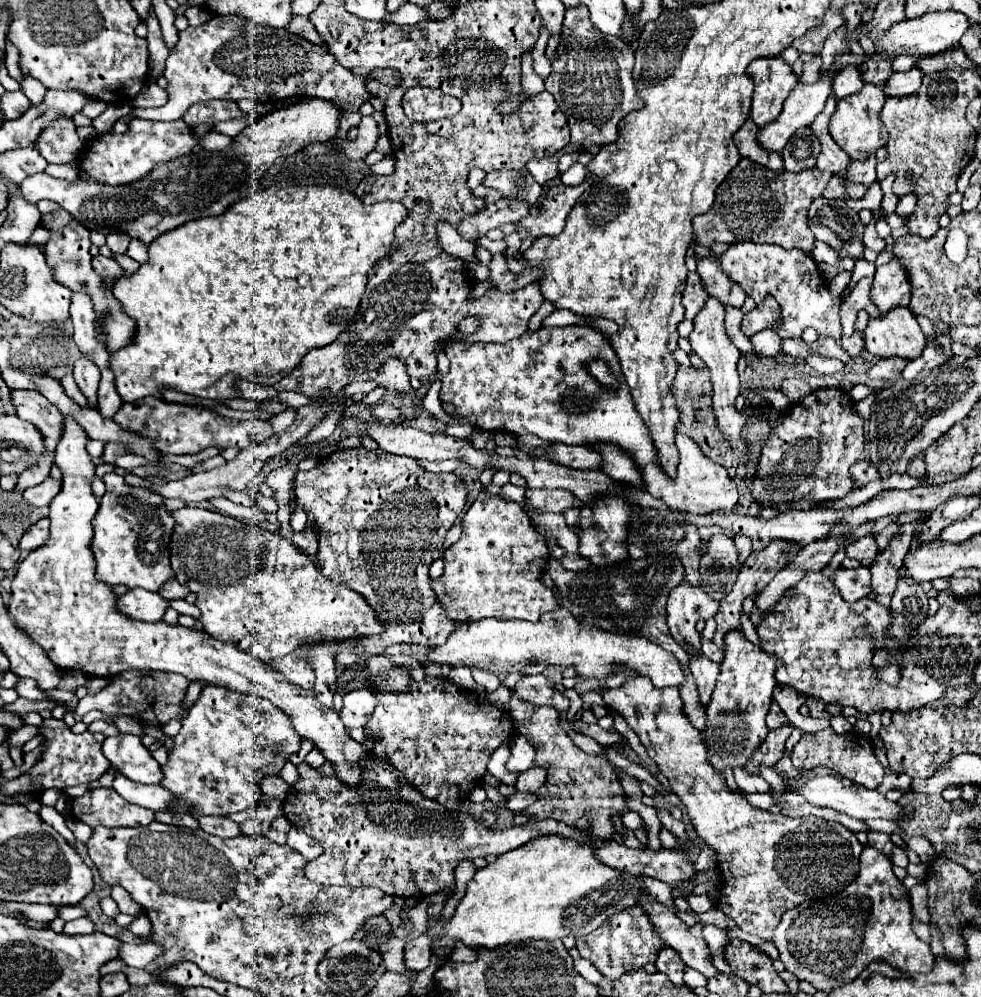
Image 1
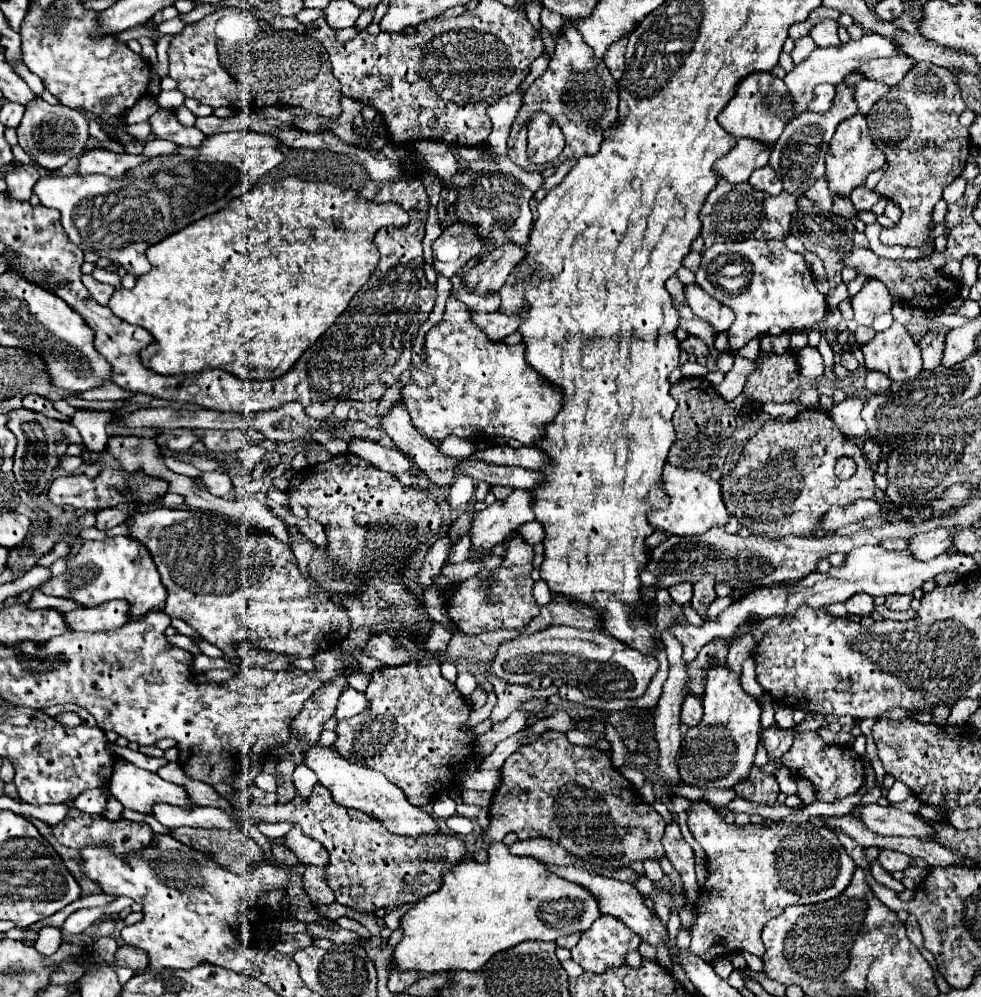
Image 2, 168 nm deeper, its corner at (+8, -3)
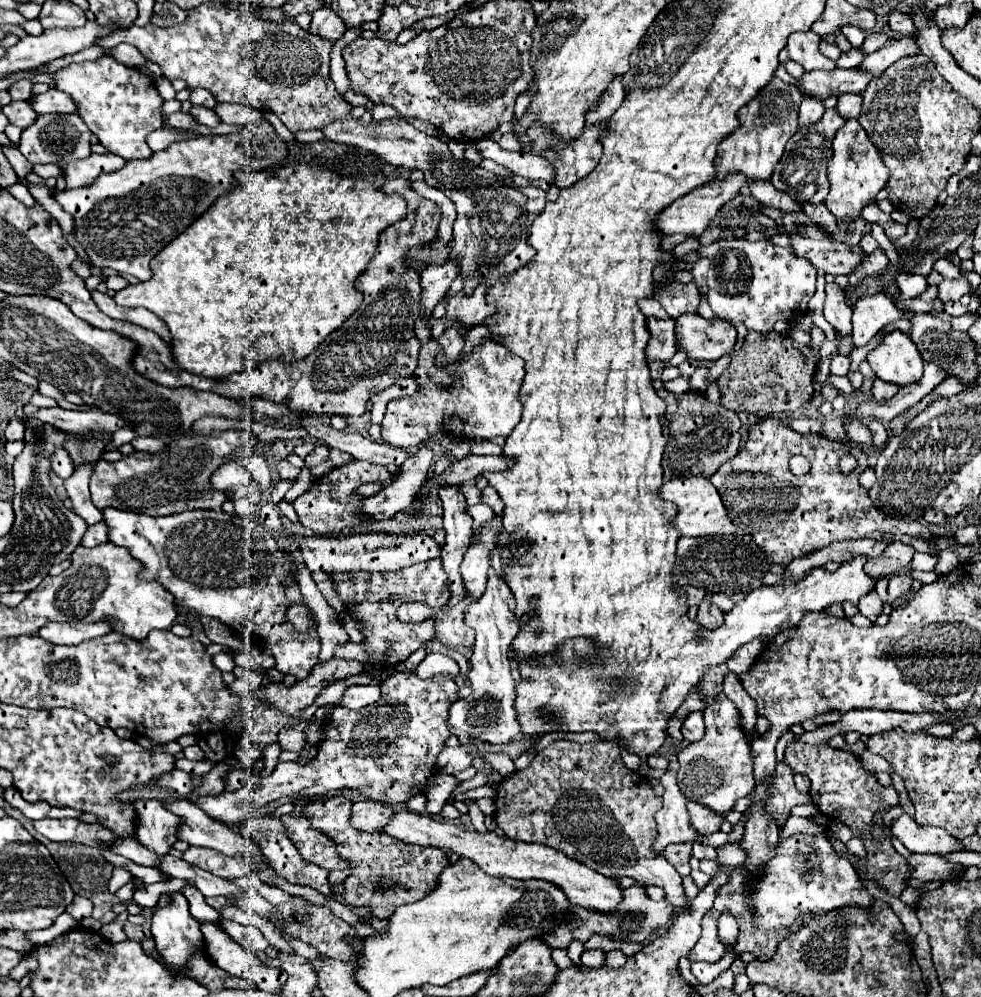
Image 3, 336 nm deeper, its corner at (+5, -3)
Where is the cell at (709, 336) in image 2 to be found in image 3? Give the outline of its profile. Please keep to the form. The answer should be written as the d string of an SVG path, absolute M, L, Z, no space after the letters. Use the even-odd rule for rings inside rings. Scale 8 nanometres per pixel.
M652 297L650 299L642 299L638 307L642 309L642 313L646 317L650 317L650 315L654 315L654 317L666 317L666 311L662 309L662 305L656 299L652 299Z

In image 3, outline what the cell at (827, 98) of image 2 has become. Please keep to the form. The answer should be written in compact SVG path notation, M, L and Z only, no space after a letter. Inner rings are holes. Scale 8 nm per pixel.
M804 97L802 103L800 103L800 107L798 107L798 127L800 129L810 127L816 121L820 121L822 115L824 115L822 101L814 101L812 97Z

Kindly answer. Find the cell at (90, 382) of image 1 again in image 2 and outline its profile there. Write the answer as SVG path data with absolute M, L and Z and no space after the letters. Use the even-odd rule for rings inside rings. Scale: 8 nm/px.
M79 409L75 411L71 421L79 429L79 433L85 437L83 441L91 451L105 451L105 445L107 445L105 425L111 421L109 413Z

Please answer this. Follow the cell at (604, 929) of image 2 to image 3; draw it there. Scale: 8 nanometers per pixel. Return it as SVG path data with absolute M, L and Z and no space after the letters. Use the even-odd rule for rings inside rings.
M596 949L596 951L584 951L582 953L582 965L584 967L600 967L604 965L604 951Z

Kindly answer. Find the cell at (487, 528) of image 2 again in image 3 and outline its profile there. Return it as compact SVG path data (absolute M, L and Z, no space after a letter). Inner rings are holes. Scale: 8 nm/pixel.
M492 517L488 521L488 527L482 529L482 537L478 545L472 545L460 565L460 577L464 581L466 593L470 601L478 601L486 589L486 577L488 577L488 567L490 567L490 551L494 549L496 533L502 529L502 519Z

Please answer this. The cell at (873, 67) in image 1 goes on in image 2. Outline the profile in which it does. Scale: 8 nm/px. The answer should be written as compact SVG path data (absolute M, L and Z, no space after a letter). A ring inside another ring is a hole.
M839 83L835 103L829 111L825 111L825 113L805 111L785 127L779 141L771 149L773 153L771 153L771 161L769 161L769 165L775 169L777 177L783 181L785 191L795 191L795 189L803 191L803 189L807 189L807 185L811 185L811 181L819 179L825 173L825 153L827 153L829 141L831 141L837 125L843 119L853 117L855 113L857 113L855 87Z

